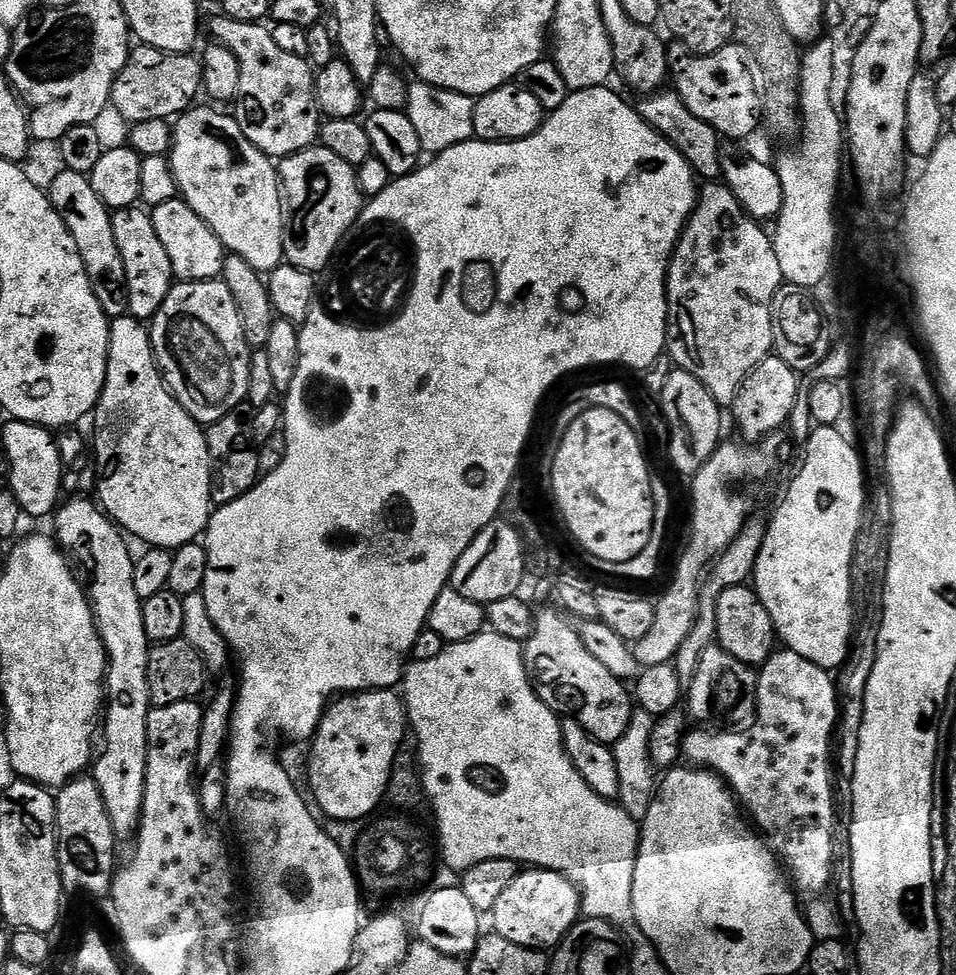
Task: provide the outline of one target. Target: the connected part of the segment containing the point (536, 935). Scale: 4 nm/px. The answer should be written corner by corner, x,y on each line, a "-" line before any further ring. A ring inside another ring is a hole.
533,868
521,871
519,876
510,882
503,894
498,897
498,903
490,914
495,935
506,938
506,942
514,942
518,946
526,946
537,950
552,950
564,940
569,932
581,919
580,891
576,889
560,872
552,872
548,868

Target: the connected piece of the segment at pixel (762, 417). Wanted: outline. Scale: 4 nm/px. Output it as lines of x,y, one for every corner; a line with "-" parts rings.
769,354
764,361
742,382
736,395
736,401
730,405
730,412
736,415
736,428
743,439
748,442
760,442
763,436
776,432
780,427
789,423
792,411
796,405
797,396
802,388
798,381
798,374
782,358

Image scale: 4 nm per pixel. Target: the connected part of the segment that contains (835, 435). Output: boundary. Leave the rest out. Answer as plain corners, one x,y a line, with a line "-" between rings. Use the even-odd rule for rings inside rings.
816,426
809,432
803,445
804,465
781,498
772,521
767,521
754,573
756,597
766,606
777,637
782,644
784,640
783,647
829,670
843,669
854,636
854,622
848,616
848,548
852,548
852,532
856,532
856,512
866,503
861,453
858,448
856,453
840,430
836,426

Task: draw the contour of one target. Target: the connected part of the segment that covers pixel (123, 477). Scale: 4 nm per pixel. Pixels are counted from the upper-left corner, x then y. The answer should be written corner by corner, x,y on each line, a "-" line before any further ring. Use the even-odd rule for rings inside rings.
131,314
115,317
111,321
108,330
108,369
106,370
106,382
100,395
100,402
96,405
94,421
96,420
96,470
95,495
100,495
98,499
99,507
103,508
113,521
129,537
137,536
140,540
145,540
145,545
154,548
167,548
175,550
184,544
191,544
199,541
208,530
208,520
212,517
214,505
212,502
212,449
208,447
208,437
205,429
194,419
187,410
172,395
172,391
164,382
163,376
156,362
156,355
152,352
152,337
145,321
136,319

